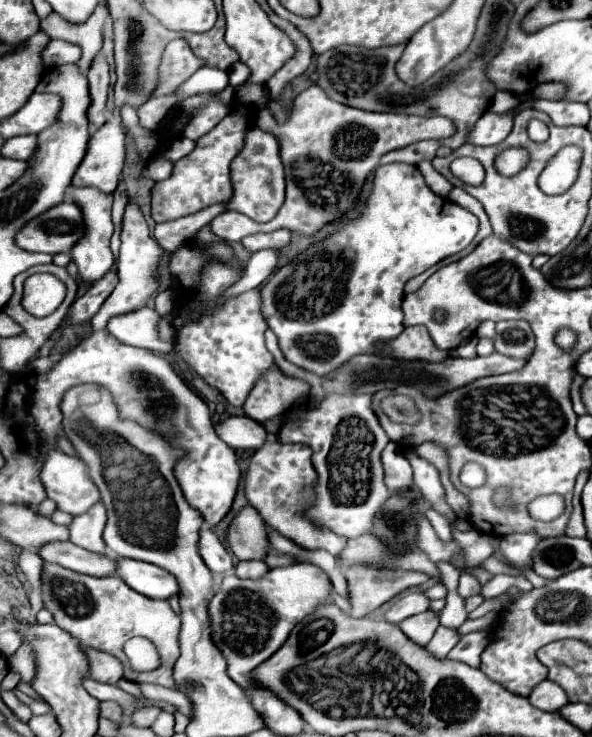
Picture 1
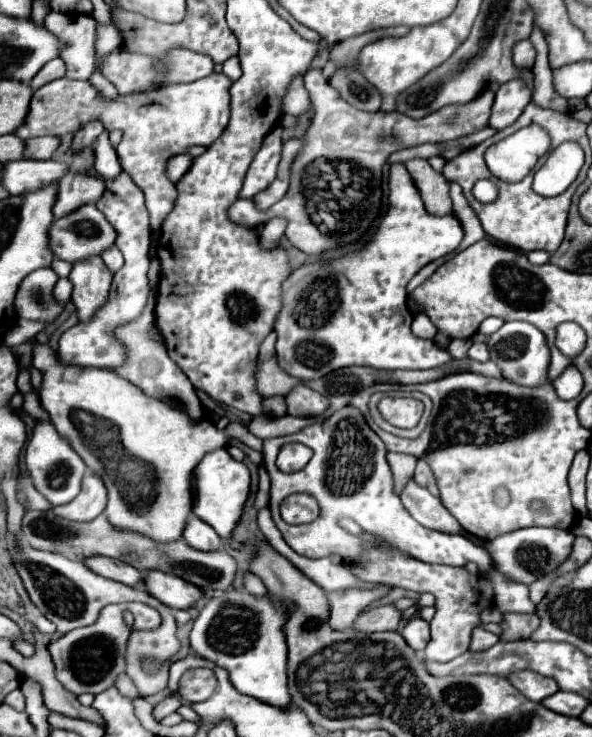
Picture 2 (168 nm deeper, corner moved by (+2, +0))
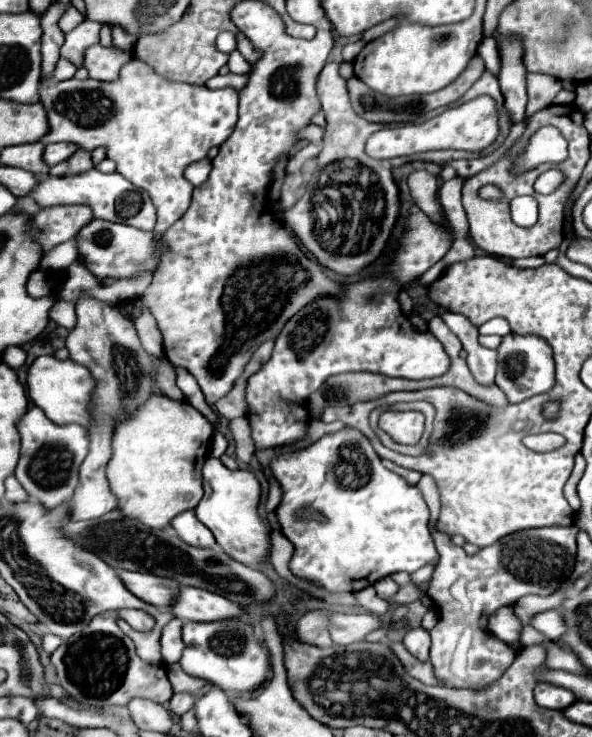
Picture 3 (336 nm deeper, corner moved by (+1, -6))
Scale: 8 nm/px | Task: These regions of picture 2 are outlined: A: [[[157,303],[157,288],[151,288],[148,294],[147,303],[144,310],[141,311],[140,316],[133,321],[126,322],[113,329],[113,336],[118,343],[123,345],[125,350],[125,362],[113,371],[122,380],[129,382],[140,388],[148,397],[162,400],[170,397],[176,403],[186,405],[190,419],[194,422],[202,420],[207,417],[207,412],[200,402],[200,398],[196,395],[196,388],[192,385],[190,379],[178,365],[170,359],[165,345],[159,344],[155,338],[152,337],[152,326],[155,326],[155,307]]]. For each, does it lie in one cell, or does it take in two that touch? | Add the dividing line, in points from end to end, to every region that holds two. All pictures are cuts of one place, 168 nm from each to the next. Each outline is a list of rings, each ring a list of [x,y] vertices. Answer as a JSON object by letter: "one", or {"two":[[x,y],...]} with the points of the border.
{"A":"one"}

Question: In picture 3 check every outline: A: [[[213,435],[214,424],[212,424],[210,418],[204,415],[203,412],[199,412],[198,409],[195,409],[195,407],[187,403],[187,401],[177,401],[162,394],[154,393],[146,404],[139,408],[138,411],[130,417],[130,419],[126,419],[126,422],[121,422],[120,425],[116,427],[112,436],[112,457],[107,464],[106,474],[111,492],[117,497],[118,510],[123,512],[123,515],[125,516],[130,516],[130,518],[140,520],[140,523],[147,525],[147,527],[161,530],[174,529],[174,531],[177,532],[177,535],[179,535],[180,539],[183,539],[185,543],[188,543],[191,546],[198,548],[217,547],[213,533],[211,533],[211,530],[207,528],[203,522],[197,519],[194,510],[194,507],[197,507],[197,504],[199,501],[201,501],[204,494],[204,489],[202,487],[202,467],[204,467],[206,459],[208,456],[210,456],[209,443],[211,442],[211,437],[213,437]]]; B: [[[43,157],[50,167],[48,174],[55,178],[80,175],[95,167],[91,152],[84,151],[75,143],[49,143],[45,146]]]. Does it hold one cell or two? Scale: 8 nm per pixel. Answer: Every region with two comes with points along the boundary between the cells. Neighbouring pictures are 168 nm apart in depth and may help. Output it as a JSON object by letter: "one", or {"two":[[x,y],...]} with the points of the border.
{"A":{"two":[[193,509],[183,510],[178,514],[169,523],[170,528]]},"B":{"two":[[80,148],[69,158],[54,164],[50,168]]}}

